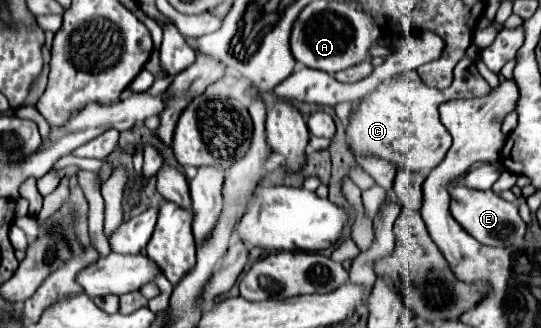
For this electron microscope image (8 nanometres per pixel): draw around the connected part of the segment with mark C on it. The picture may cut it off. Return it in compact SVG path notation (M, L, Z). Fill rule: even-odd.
M462 58L454 68L454 80L448 88L438 90L420 82L416 70L404 72L400 76L382 80L372 92L360 98L354 114L346 124L346 142L350 152L360 156L378 156L390 164L408 170L416 170L428 176L434 166L438 166L452 146L448 130L442 126L438 116L438 106L454 98L476 98L490 92L488 82L480 76L476 64L470 58Z

